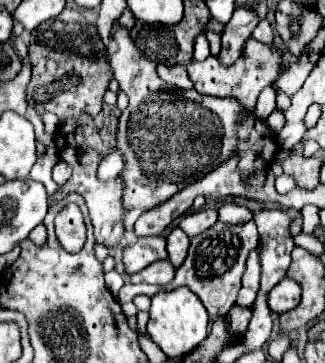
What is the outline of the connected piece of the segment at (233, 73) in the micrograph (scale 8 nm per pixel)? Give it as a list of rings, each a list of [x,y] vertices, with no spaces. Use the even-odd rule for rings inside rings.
[[[250,37],[248,45],[244,45],[244,53],[240,55],[240,59],[234,65],[224,67],[224,65],[220,65],[217,57],[210,55],[200,63],[195,60],[188,63],[186,71],[198,93],[216,95],[216,97],[236,97],[240,101],[240,105],[244,105],[248,111],[254,111],[260,91],[264,87],[272,85],[272,81],[280,73],[280,51],[276,51],[274,45],[268,47],[268,45],[262,45],[260,41],[256,41],[254,37]]]

